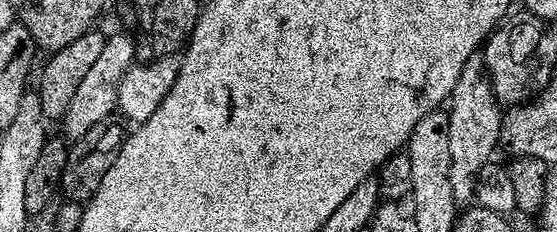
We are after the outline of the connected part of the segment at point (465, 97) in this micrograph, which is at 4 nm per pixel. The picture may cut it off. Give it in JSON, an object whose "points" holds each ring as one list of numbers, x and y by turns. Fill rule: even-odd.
{"points":[[474,54,466,62,460,73,460,81,452,89,448,100,448,151,450,153,450,180,455,204,466,205,474,199,474,186,480,169,495,158,494,150,499,150,500,129,502,128,503,108,494,94,494,84,484,70,481,54]]}

